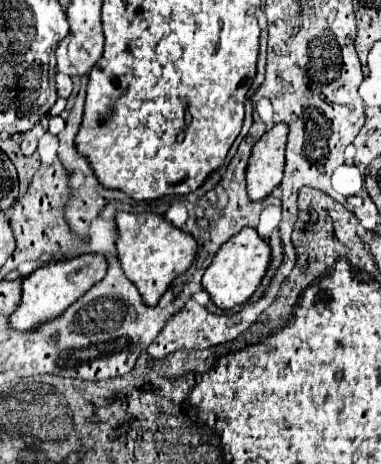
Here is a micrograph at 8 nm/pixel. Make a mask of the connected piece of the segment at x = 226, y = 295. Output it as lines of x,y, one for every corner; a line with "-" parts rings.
243,228
239,234
229,238
215,254
211,266
203,276
203,286
211,294
211,300
221,308
235,308
245,304
261,286
267,268
271,264
271,246
259,238
255,228

